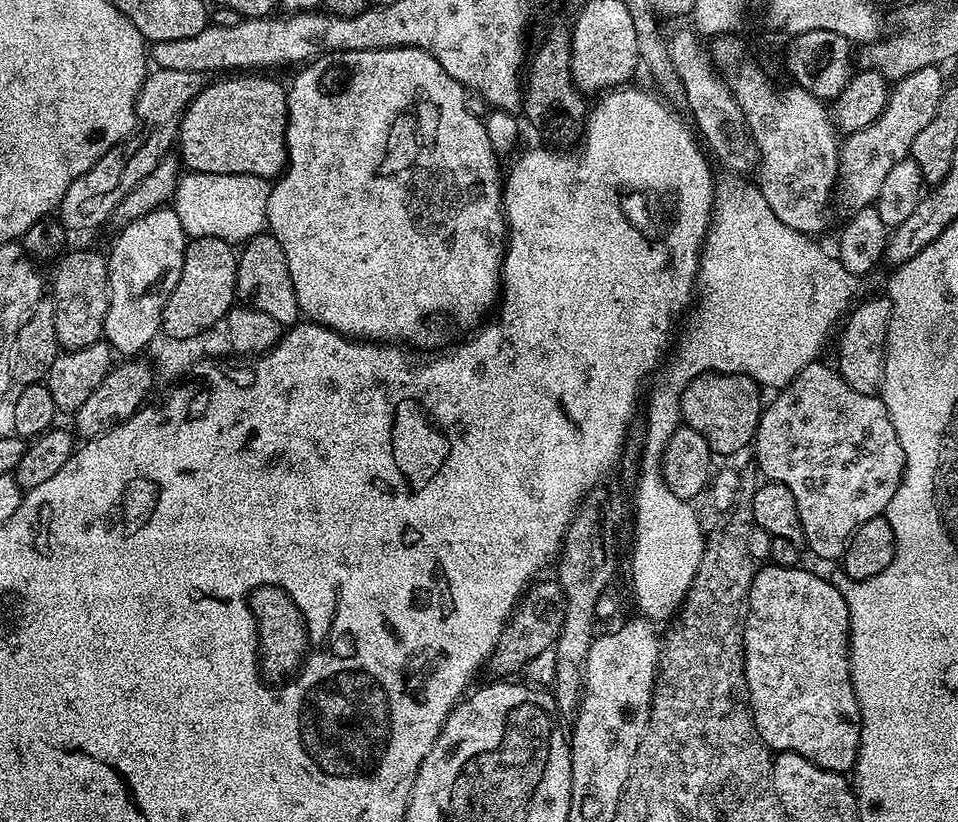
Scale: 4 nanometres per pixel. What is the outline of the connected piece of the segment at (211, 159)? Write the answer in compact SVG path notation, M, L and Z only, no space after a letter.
M232 74L226 78L216 78L213 82L205 83L201 90L190 102L190 106L184 111L184 116L180 119L180 130L178 133L178 149L180 148L179 159L183 167L189 172L205 172L206 174L250 174L251 176L261 176L263 180L271 181L279 177L284 171L288 162L288 143L286 142L286 130L288 129L288 94L285 85L279 84L276 80L267 80L264 74Z

